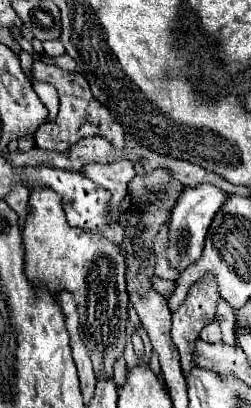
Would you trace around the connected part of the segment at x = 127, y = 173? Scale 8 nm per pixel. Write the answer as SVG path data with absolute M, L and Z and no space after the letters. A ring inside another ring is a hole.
M118 159L112 163L92 163L92 165L84 167L82 173L112 193L112 201L110 201L112 209L110 211L112 211L112 215L116 215L116 207L122 201L122 197L126 195L128 183L136 175L132 163L128 163L126 159Z

